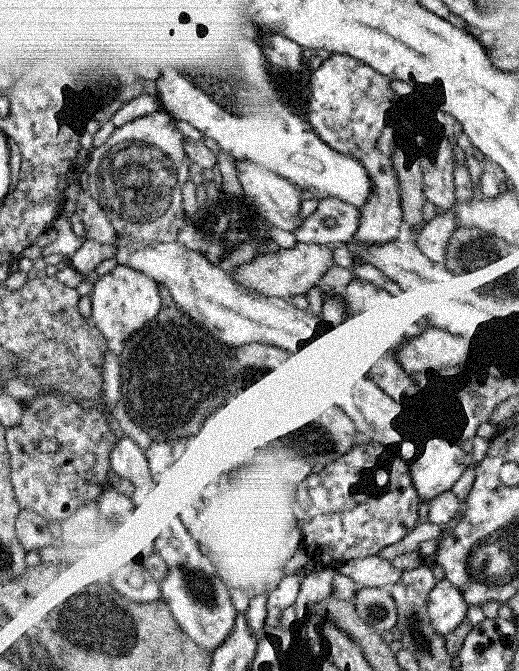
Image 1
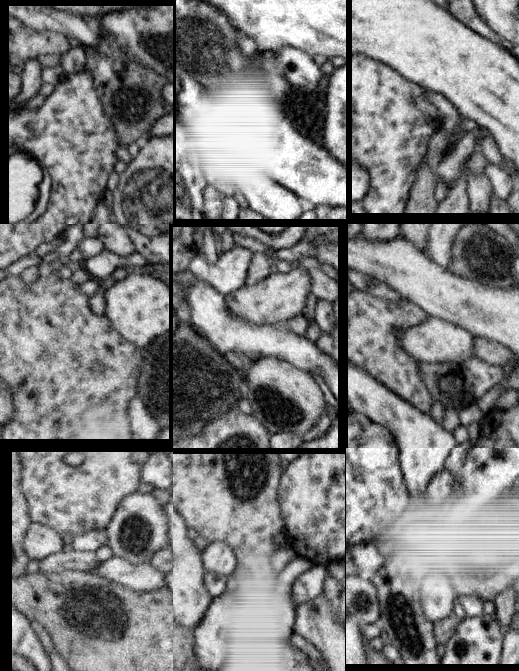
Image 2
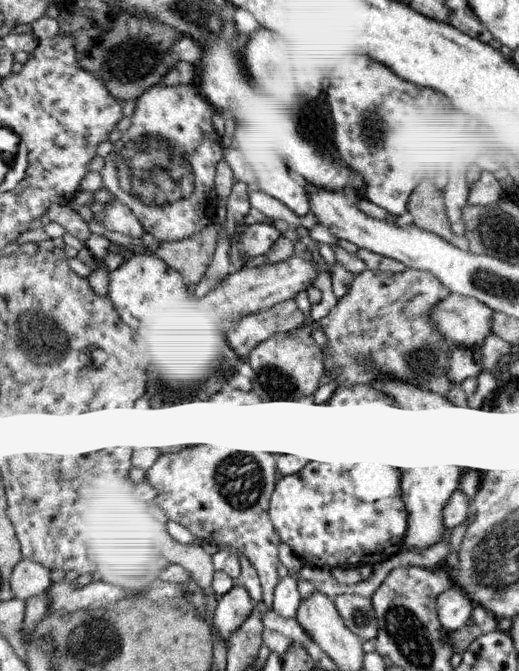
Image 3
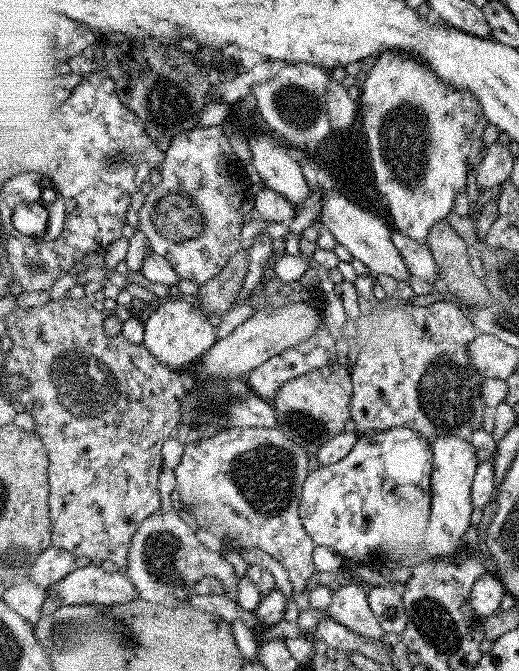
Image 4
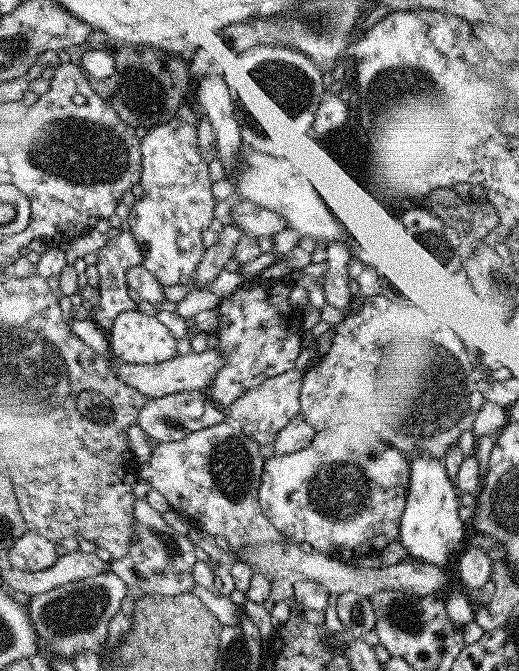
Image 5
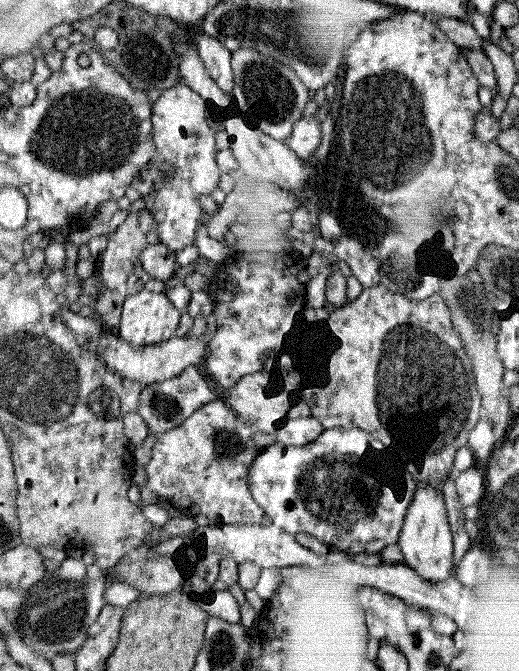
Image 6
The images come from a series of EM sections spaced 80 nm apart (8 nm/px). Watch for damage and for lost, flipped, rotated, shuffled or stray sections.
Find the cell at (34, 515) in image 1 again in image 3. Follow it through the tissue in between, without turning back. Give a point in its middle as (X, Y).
(31, 580)

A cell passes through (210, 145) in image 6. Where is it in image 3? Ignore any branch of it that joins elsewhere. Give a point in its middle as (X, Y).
(164, 169)

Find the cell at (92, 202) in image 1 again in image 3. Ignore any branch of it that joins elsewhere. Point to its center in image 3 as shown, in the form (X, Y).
(120, 218)

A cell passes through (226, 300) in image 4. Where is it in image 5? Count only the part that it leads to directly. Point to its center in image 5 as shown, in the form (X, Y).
(216, 260)

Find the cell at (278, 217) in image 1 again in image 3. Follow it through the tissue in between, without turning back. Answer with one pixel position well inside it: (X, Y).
(274, 174)

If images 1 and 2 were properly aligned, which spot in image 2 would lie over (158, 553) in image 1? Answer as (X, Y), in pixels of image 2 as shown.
(159, 537)

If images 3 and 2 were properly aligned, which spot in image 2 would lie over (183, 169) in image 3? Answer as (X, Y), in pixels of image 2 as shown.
(180, 196)

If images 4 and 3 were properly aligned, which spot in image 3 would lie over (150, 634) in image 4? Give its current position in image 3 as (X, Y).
(124, 636)

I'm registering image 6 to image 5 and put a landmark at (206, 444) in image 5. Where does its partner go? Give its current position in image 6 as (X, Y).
(202, 426)

